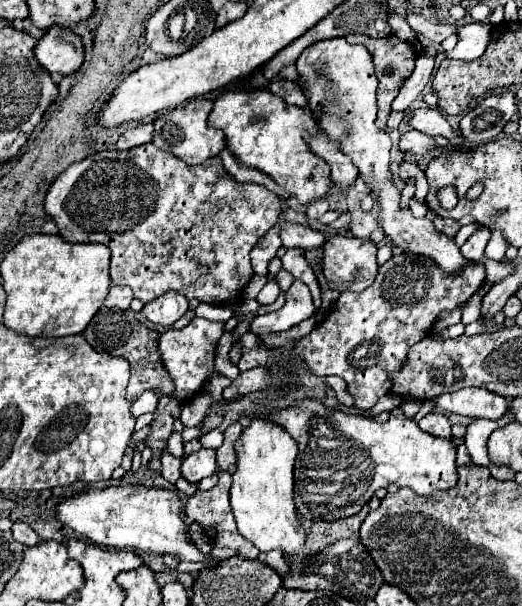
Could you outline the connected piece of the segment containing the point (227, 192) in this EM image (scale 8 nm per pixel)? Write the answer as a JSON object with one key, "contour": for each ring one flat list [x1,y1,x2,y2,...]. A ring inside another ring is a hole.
{"contour":[[146,143,128,151,100,151,100,153,92,153,86,159,82,159,80,163,70,165,70,169,66,169,48,189,46,195,46,213,56,221,60,235,70,241,70,243,104,243,110,247,112,251,112,263,110,263,110,279,112,285,128,285,134,291,134,297,150,303,154,299,158,299,162,293,166,291,176,291,176,293,184,293,184,297,190,299,198,299,200,303,210,303,210,305,224,305,230,299,238,301,244,295,246,285,250,283,254,271,250,265,250,251,254,249,254,245,268,233,268,229,272,229,278,221,278,213,280,213,280,197,276,197,276,193,268,191,264,185,256,185,256,183,238,183,230,173,226,173,222,159,220,157,212,157,210,161,202,163,202,165,194,165,194,169,186,167,184,161,180,161,178,157,160,151,156,145]]}

